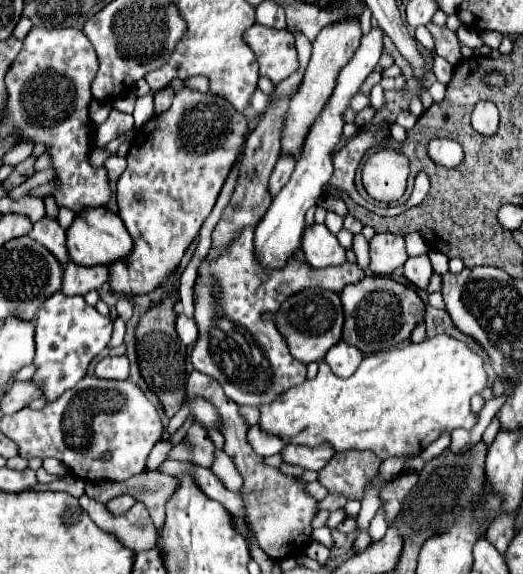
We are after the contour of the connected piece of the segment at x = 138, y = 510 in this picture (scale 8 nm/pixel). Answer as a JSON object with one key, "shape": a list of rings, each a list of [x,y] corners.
{"shape":[[[87,495],[79,497],[79,505],[107,533],[117,533],[117,539],[135,553],[157,545],[157,529],[143,503],[135,503],[125,515],[111,515],[107,507]]]}

